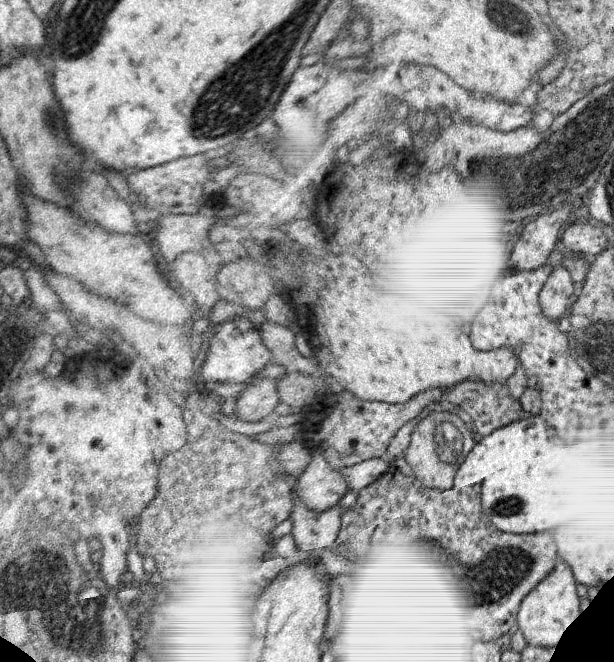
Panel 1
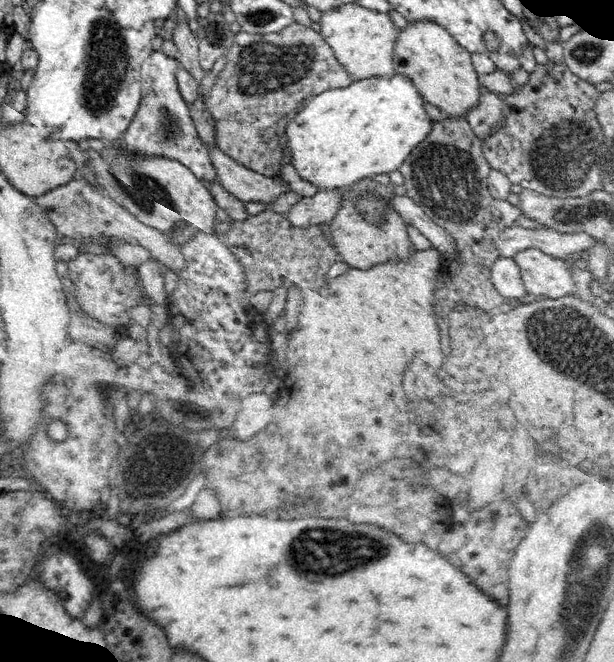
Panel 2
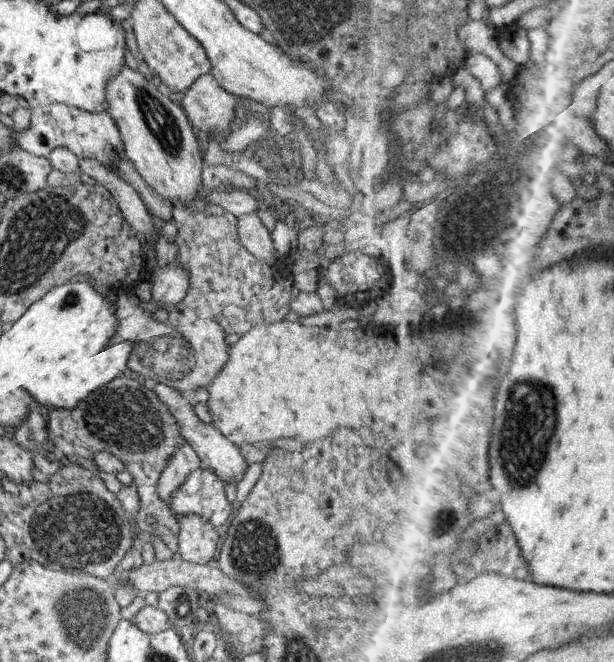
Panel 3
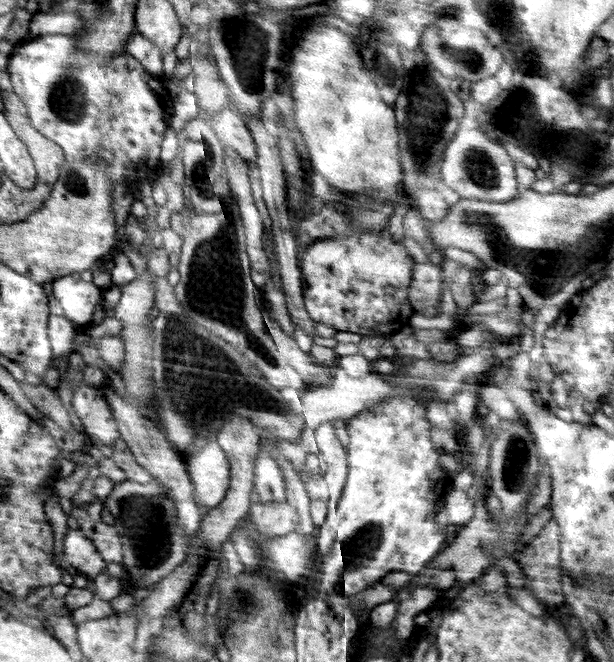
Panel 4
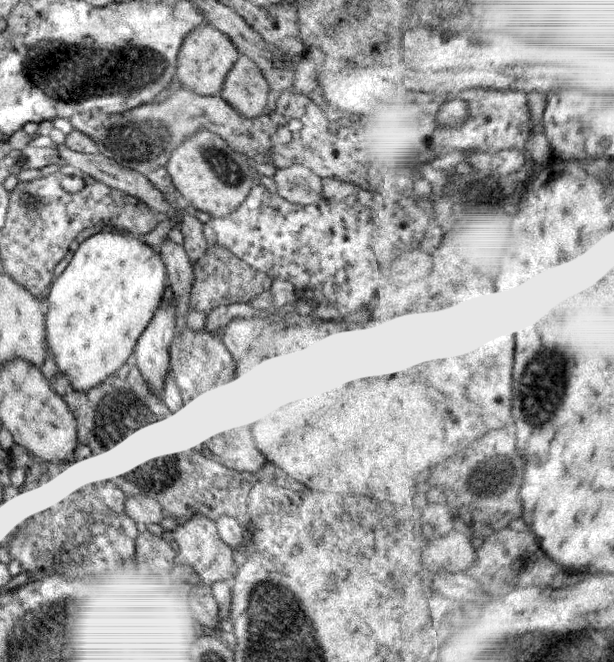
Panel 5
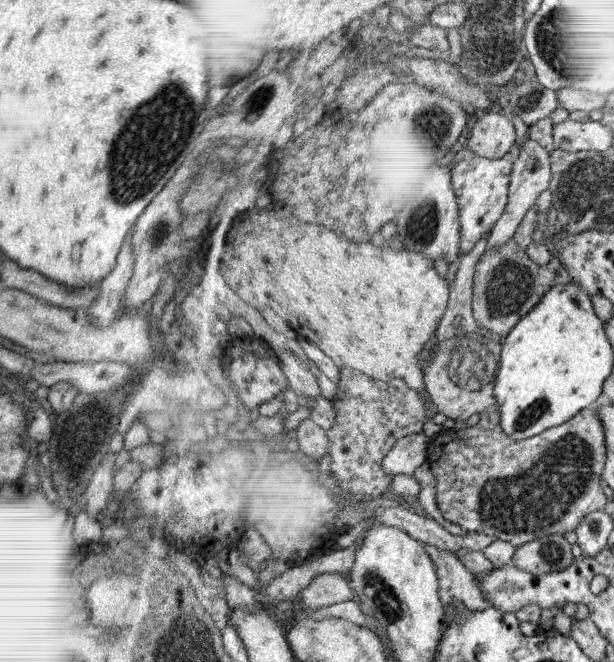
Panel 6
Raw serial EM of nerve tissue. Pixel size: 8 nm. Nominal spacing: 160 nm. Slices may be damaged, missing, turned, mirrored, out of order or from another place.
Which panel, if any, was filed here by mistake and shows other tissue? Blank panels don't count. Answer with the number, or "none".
4

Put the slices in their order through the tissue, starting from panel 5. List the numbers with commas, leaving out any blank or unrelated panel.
5, 2, 3, 6, 1

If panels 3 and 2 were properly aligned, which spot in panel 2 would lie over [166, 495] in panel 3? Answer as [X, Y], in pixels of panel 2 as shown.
[517, 228]

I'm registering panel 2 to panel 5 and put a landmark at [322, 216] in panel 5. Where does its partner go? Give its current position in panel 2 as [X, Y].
[184, 328]

